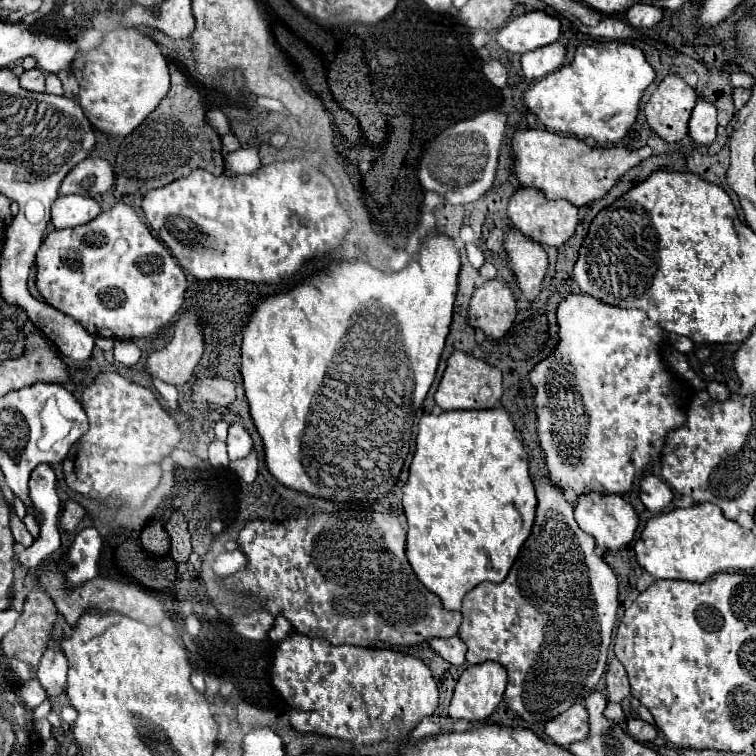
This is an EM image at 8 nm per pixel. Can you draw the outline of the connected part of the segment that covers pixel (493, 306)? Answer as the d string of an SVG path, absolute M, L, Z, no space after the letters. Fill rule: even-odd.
M491 279L475 289L469 303L469 325L483 329L491 339L503 339L517 317L517 301L507 283Z

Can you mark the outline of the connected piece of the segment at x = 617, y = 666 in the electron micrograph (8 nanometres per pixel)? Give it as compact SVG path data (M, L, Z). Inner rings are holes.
M613 657L607 669L607 699L611 703L621 703L629 695L629 681L623 665Z

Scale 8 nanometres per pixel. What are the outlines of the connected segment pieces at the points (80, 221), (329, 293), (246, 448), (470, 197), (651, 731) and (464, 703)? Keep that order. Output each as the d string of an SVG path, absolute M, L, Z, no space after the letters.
M61 195L53 203L51 209L51 223L57 229L65 227L79 227L89 221L93 221L101 213L101 205L91 197L79 197L79 195Z
M433 233L423 239L421 249L417 255L413 255L411 263L397 273L381 273L363 261L329 263L325 271L319 271L311 279L293 287L291 291L279 293L275 297L267 297L265 301L257 305L255 315L251 317L243 333L241 375L243 375L243 387L245 387L245 395L249 403L249 413L265 447L265 465L275 481L279 481L287 489L293 489L293 491L299 491L311 497L319 497L319 499L331 499L331 501L371 501L373 495L391 493L391 489L395 487L401 475L403 463L409 455L415 411L419 411L435 379L437 363L445 347L445 337L449 333L453 301L455 301L455 291L457 291L459 265L461 263L459 263L459 255L457 255L453 241L443 233Z
M231 423L229 435L227 435L229 459L243 459L251 453L251 449L253 449L253 441L251 441L251 435L247 433L247 429L239 423Z
M487 111L439 133L421 159L421 185L429 191L441 193L449 203L471 203L479 199L493 185L505 123L507 113Z
M627 719L627 733L637 741L653 741L657 735L657 729L641 719Z
M485 661L481 665L469 665L457 681L449 715L467 721L487 719L501 703L505 687L507 671L501 663Z

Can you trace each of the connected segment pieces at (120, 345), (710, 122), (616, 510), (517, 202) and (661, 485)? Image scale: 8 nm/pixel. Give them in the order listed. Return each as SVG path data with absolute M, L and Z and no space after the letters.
M115 341L113 353L115 353L115 359L127 367L135 365L139 361L139 355L141 355L133 341Z
M699 99L689 119L689 137L693 143L709 147L715 141L715 131L717 131L717 109L709 101Z
M599 493L581 495L577 501L577 507L575 507L575 519L577 519L579 527L595 539L597 547L603 547L607 551L619 551L619 549L627 547L633 541L635 531L639 527L637 513L619 495L599 495Z
M517 189L511 199L509 199L509 205L507 205L507 215L511 219L511 223L523 233L527 235L529 239L537 241L537 243L543 243L543 245L553 245L553 247L559 247L563 245L573 233L575 233L575 227L577 227L577 207L571 205L569 201L565 199L557 199L557 201L547 201L539 191L535 189Z
M647 475L641 481L641 501L643 505L653 511L659 513L663 511L671 501L673 501L673 491L669 489L669 485L665 481L661 481L655 475Z

